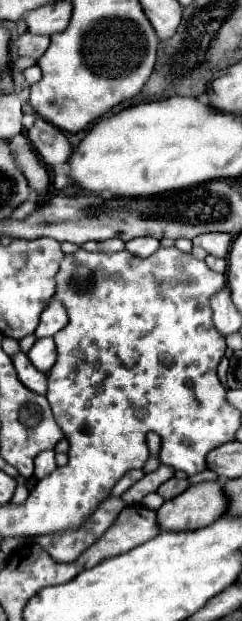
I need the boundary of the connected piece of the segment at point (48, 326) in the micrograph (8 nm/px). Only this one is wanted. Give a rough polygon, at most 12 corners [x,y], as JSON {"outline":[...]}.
{"outline":[[52,299],[36,337],[52,337],[68,325],[66,309]]}

